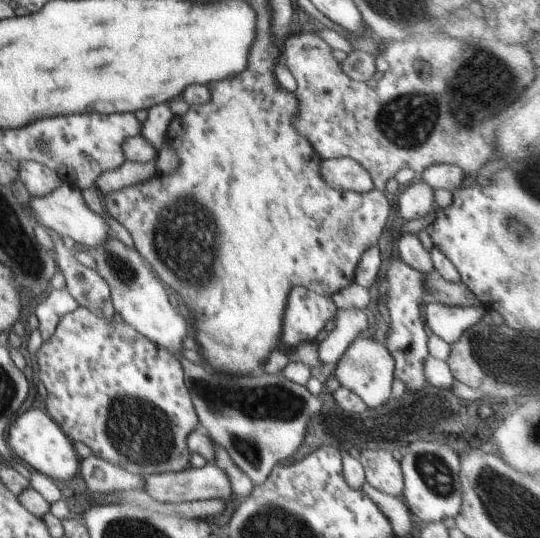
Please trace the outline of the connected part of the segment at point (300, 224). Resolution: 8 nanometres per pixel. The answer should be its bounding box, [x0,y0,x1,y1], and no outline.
[102,66,391,377]

